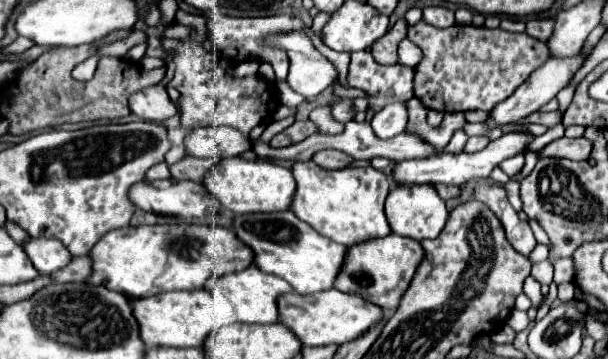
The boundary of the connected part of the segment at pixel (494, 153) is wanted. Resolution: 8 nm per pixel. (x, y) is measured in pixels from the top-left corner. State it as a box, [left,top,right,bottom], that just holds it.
[394,132,534,184]

